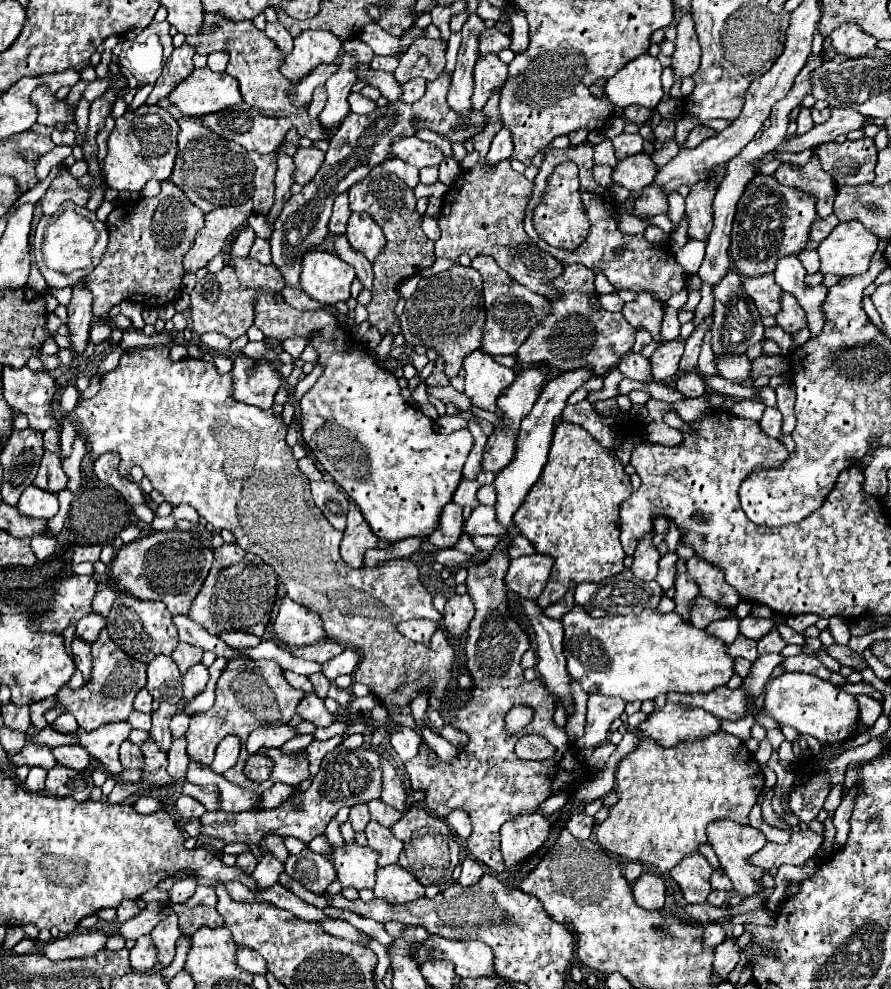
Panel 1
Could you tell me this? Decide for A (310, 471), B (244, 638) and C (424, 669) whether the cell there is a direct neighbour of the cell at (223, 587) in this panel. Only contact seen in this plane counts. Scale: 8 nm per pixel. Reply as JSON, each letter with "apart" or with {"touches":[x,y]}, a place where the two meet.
{"A":"apart","B":{"touches":[240,630]},"C":{"touches":[260,557]}}

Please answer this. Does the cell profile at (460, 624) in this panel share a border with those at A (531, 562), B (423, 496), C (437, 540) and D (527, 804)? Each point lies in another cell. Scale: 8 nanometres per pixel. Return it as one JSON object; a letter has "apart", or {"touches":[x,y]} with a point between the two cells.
{"A":"apart","B":"apart","C":"apart","D":{"touches":[474,612]}}

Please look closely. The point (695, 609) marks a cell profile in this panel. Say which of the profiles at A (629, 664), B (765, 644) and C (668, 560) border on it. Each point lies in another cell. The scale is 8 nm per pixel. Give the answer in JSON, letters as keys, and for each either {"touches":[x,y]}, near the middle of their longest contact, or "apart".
{"A":{"touches":[697,627]},"B":"apart","C":"apart"}

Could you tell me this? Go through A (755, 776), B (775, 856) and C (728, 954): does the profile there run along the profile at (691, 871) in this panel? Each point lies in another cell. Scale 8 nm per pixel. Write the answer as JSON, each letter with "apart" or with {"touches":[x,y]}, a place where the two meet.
{"A":{"touches":[683,859]},"B":"apart","C":"apart"}

